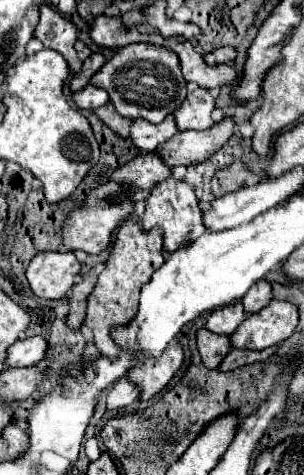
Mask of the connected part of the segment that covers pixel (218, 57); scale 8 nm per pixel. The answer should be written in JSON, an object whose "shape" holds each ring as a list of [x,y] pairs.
{"shape":[[[219,47],[205,55],[205,63],[207,65],[225,65],[225,63],[235,61],[235,55],[237,55],[237,51],[233,47]]]}

